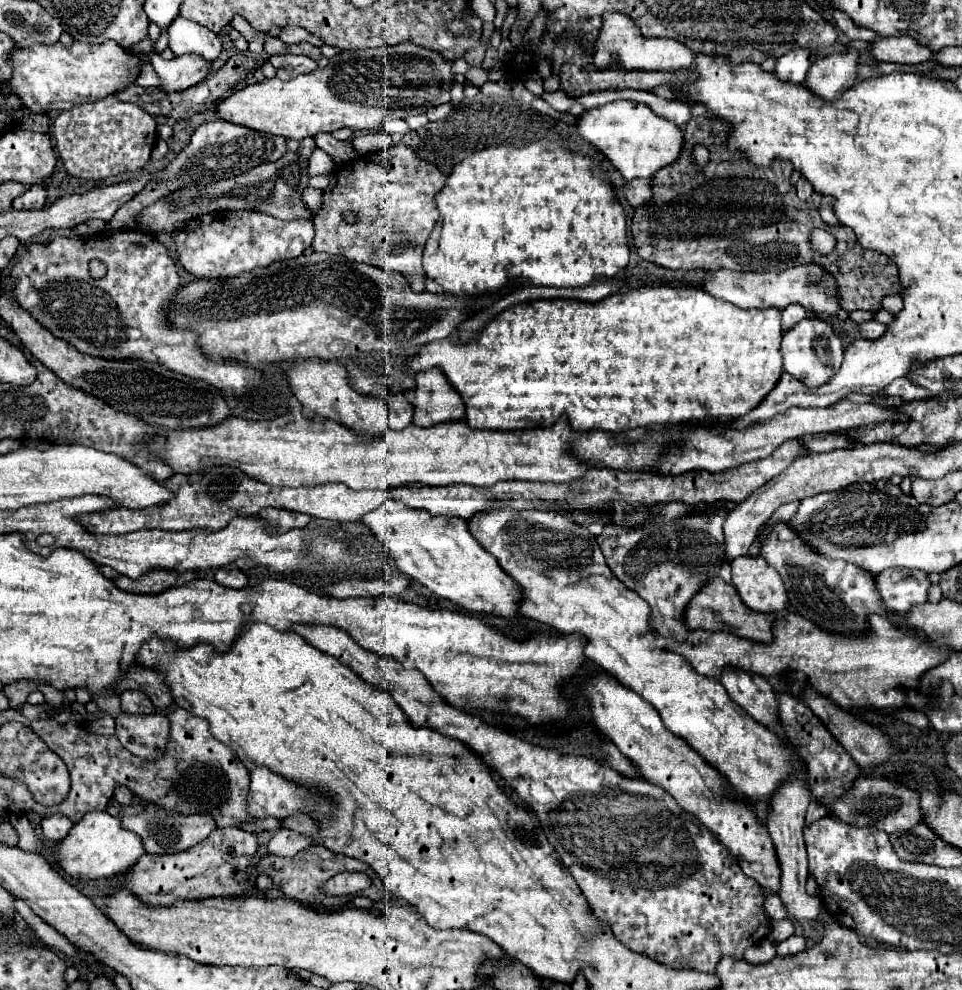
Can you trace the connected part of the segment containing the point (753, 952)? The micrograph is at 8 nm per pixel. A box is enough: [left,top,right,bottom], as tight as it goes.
[745,940,775,964]

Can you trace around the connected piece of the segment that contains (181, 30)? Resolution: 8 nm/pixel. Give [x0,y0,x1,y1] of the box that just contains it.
[169,18,221,62]

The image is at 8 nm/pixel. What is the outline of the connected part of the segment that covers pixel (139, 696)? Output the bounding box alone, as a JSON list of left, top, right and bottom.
[121,690,155,714]

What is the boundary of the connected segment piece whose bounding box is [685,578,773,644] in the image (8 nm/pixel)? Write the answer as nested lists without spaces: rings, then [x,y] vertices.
[[[721,578],[711,580],[707,586],[701,588],[701,592],[689,602],[687,612],[685,612],[685,622],[691,630],[707,630],[707,632],[729,632],[735,636],[743,636],[753,642],[773,642],[773,632],[771,632],[771,614],[763,612],[753,612],[743,604],[739,598],[737,590],[733,584],[723,582]]]

